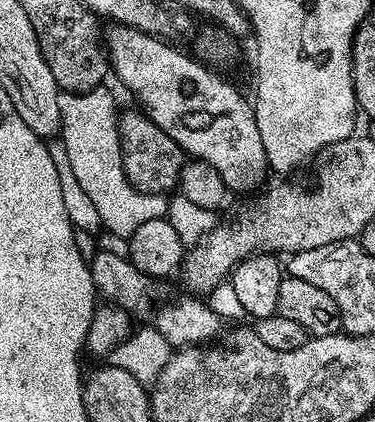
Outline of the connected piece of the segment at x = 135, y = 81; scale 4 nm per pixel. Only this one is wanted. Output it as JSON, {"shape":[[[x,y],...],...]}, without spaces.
{"shape":[[[113,24],[104,33],[103,47],[112,75],[137,95],[142,109],[175,141],[182,152],[215,166],[226,189],[253,188],[269,168],[259,138],[252,103],[233,84],[216,76],[200,59],[180,52],[168,40],[143,34],[122,24]]]}

